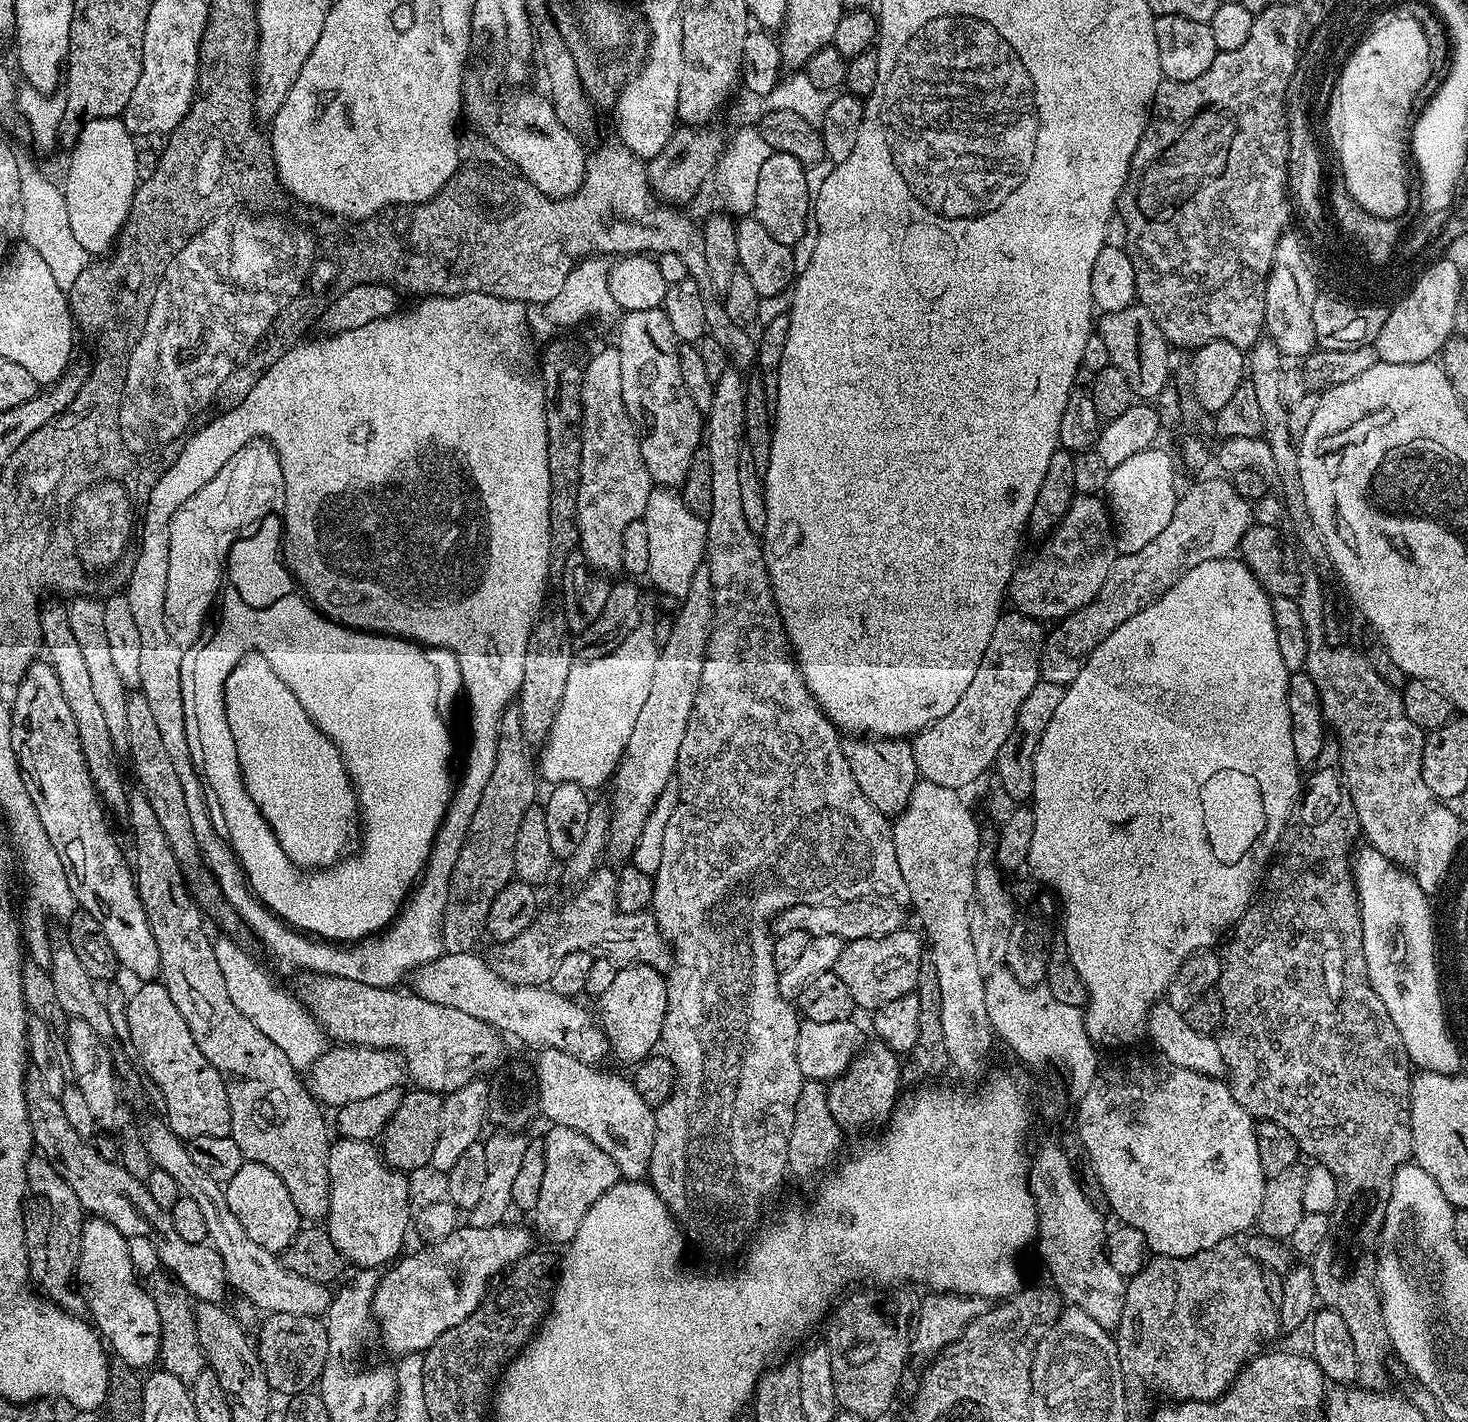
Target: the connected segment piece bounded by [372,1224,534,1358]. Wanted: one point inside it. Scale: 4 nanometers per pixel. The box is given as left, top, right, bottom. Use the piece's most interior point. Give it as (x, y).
(424, 1294)

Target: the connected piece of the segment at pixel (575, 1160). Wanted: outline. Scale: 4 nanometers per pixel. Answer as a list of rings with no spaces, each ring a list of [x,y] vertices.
[[[552,1126],[549,1129],[548,1136],[543,1137],[546,1171],[534,1213],[535,1231],[540,1231],[552,1244],[567,1246],[578,1234],[578,1226],[582,1226],[586,1210],[590,1210],[590,1206],[594,1206],[606,1190],[618,1183],[621,1174],[610,1154],[598,1150],[586,1134],[578,1134],[578,1130],[570,1130],[566,1126]]]

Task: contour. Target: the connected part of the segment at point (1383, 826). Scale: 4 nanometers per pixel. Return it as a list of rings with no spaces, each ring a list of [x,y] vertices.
[[[1305,579],[1304,585],[1300,587],[1300,595],[1295,597],[1298,610],[1302,614],[1302,624],[1306,626],[1306,662],[1303,666],[1303,671],[1310,674],[1310,678],[1314,678],[1314,686],[1318,686],[1318,698],[1322,706],[1322,714],[1324,715],[1325,725],[1329,729],[1336,731],[1336,740],[1340,743],[1340,761],[1338,767],[1342,773],[1344,781],[1344,789],[1348,792],[1348,797],[1352,800],[1352,805],[1356,811],[1356,823],[1362,836],[1365,836],[1367,847],[1378,850],[1378,854],[1385,856],[1391,864],[1399,864],[1401,866],[1410,866],[1416,861],[1416,835],[1418,834],[1418,826],[1420,820],[1424,816],[1425,810],[1430,806],[1430,797],[1426,790],[1426,782],[1422,782],[1422,750],[1424,749],[1425,729],[1414,726],[1414,722],[1410,722],[1410,718],[1406,718],[1406,710],[1402,706],[1402,698],[1400,692],[1395,688],[1391,688],[1377,673],[1376,666],[1372,663],[1367,655],[1363,656],[1360,652],[1355,652],[1349,646],[1341,646],[1335,648],[1330,646],[1330,642],[1326,642],[1324,637],[1324,614],[1326,605],[1324,605],[1324,596],[1320,593],[1319,579]]]

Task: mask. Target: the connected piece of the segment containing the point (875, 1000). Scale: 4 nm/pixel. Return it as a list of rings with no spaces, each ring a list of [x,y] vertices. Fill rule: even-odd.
[[[909,930],[886,934],[882,938],[858,938],[845,943],[834,971],[850,990],[856,1008],[875,1010],[915,992],[919,968],[926,961],[926,948],[921,937]],[[920,939],[920,940],[919,940]],[[921,944],[921,945],[920,945]]]

